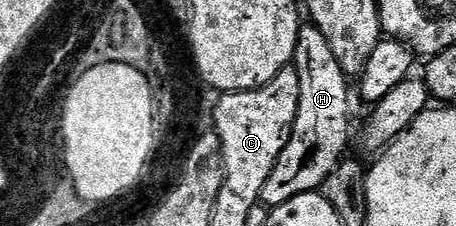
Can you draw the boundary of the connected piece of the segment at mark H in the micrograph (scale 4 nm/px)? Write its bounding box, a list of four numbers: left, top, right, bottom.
[261,24,349,208]

